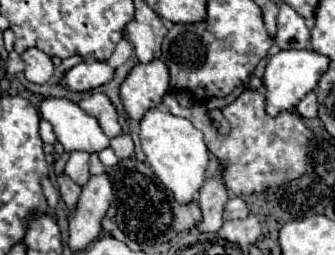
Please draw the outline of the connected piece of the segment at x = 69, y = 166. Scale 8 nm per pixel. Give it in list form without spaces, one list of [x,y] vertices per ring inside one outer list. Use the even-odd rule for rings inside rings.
[[[76,150],[70,154],[70,160],[66,162],[66,174],[80,186],[84,186],[90,178],[90,172],[88,172],[88,152],[82,152],[82,150]]]

